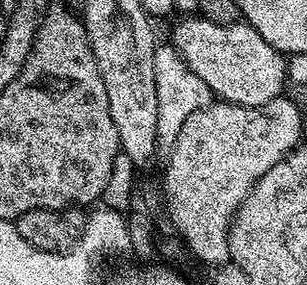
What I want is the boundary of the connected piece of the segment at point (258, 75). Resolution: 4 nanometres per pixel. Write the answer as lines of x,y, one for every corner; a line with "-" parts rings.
200,17
178,19
181,20
173,27
172,47
220,102
258,107
284,92
281,90
287,86
286,56
267,45
251,24
238,21
231,25
215,25
215,21

